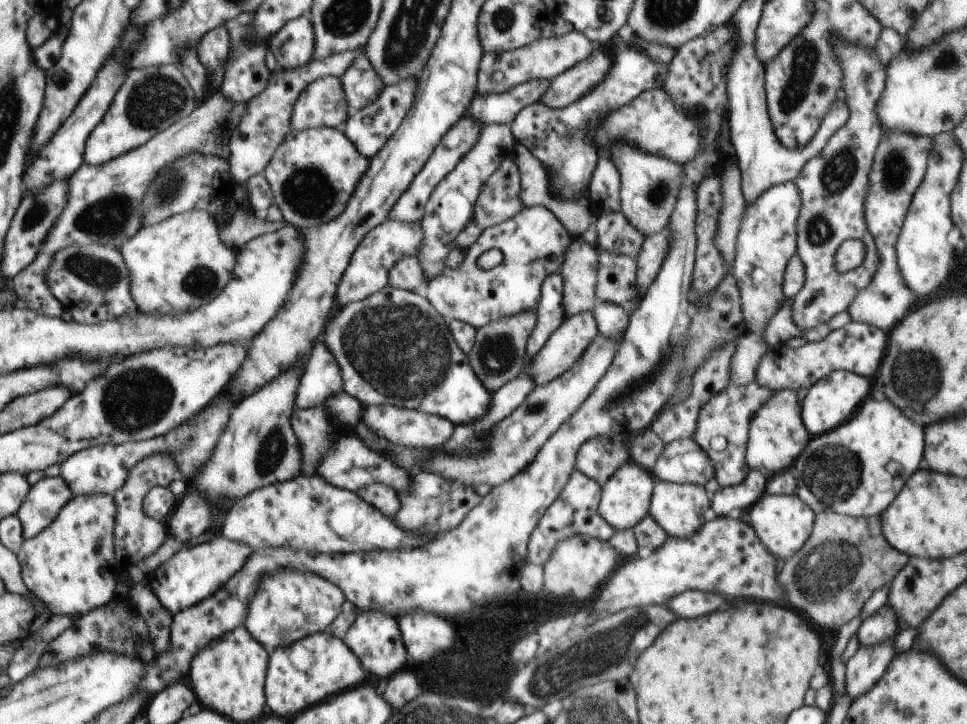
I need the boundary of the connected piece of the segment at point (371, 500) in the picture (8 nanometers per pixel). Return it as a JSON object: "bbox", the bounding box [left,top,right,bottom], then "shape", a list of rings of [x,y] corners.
{"bbox":[355,481,401,517],"shape":[[[370,481],[359,486],[355,492],[366,504],[384,514],[394,517],[400,510],[401,502],[397,491],[386,483]]]}

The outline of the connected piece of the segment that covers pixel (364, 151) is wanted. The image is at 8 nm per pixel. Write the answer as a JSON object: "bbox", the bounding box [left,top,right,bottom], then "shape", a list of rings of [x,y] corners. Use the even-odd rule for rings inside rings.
{"bbox":[340,76,418,160],"shape":[[[415,76],[385,86],[372,104],[362,108],[362,110],[355,111],[346,119],[340,130],[344,133],[344,136],[348,137],[348,140],[352,141],[352,144],[356,145],[356,150],[359,150],[364,158],[370,160],[375,154],[378,154],[394,132],[400,128],[404,118],[412,108],[416,88],[418,88],[418,80]]]}

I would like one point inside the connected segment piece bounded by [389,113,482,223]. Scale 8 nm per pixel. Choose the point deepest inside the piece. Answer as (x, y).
(460, 139)

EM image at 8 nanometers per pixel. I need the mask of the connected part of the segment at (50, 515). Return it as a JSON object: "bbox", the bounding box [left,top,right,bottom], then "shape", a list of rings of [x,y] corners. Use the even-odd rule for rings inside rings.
{"bbox":[16,475,73,539],"shape":[[[61,475],[42,477],[31,485],[31,491],[26,494],[16,514],[22,524],[24,538],[32,539],[48,528],[73,495],[70,485],[62,480]]]}

